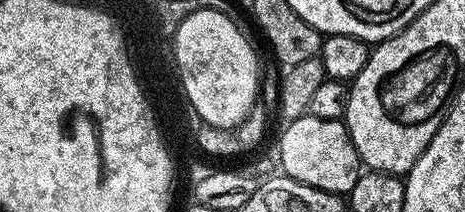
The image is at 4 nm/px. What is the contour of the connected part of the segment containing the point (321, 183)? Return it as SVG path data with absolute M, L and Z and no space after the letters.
M306 115L292 118L286 125L289 126L281 133L280 172L319 191L348 195L360 179L363 166L344 120L332 121Z

